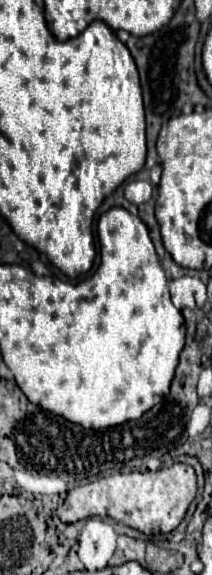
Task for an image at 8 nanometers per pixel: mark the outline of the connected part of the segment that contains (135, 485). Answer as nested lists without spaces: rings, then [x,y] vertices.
[[[148,458],[138,470],[116,472],[76,486],[68,492],[64,504],[56,510],[62,522],[78,522],[86,516],[110,516],[116,522],[128,524],[142,534],[172,532],[184,518],[188,506],[196,498],[196,474],[188,464],[159,468],[159,458]]]

